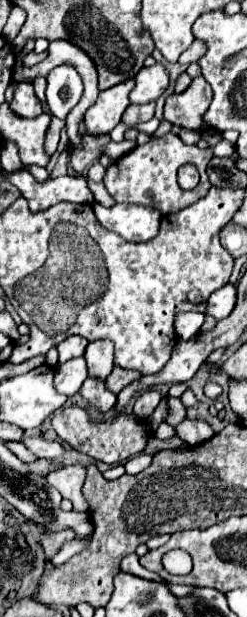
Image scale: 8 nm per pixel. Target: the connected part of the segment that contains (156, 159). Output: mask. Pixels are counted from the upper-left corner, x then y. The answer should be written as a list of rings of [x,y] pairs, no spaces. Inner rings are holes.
[[[167,133],[145,145],[137,145],[135,149],[131,149],[129,153],[125,153],[117,161],[113,161],[113,165],[107,167],[103,183],[109,191],[109,195],[117,203],[135,203],[135,205],[157,207],[163,215],[171,215],[171,213],[177,213],[177,211],[193,205],[195,201],[199,201],[201,197],[207,195],[211,183],[207,179],[205,169],[207,169],[207,163],[211,161],[211,157],[213,157],[211,147],[199,149],[197,145],[185,145],[179,139],[179,135]],[[183,163],[195,163],[200,174],[199,184],[191,191],[183,191],[177,183],[177,169]]]

